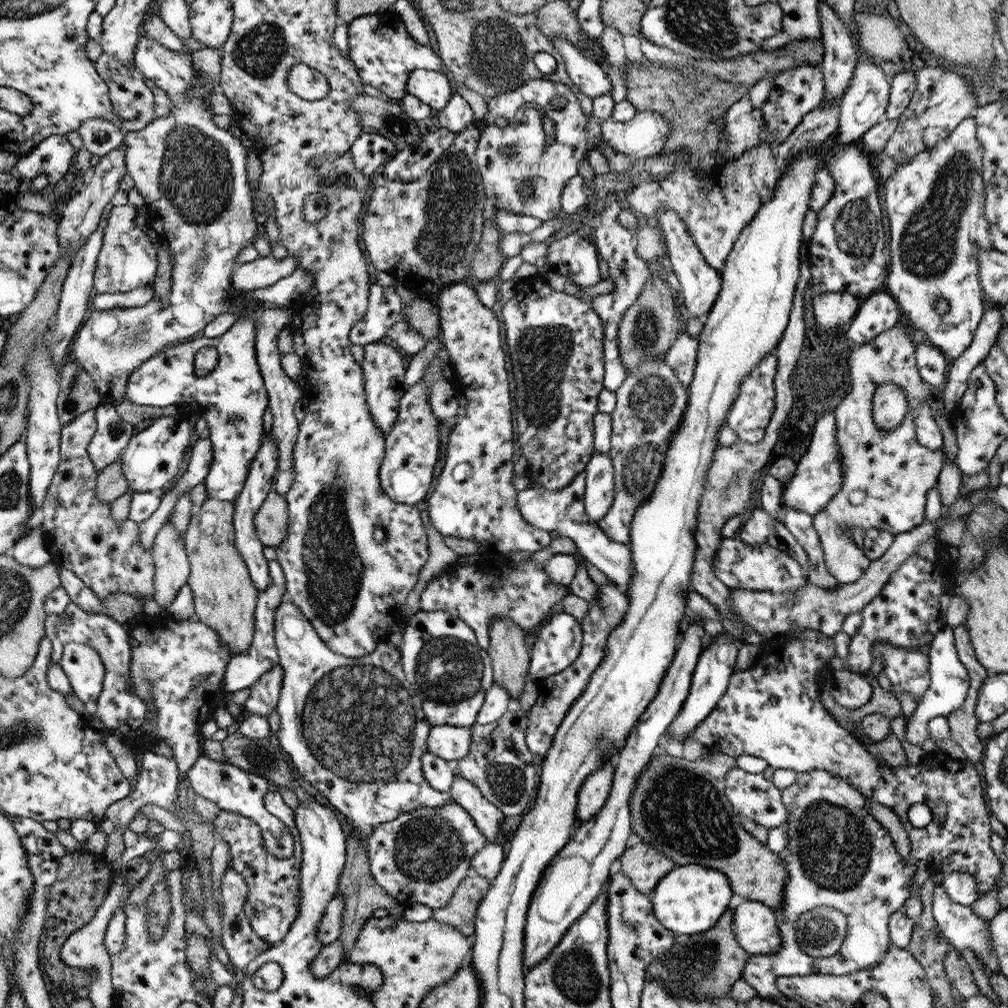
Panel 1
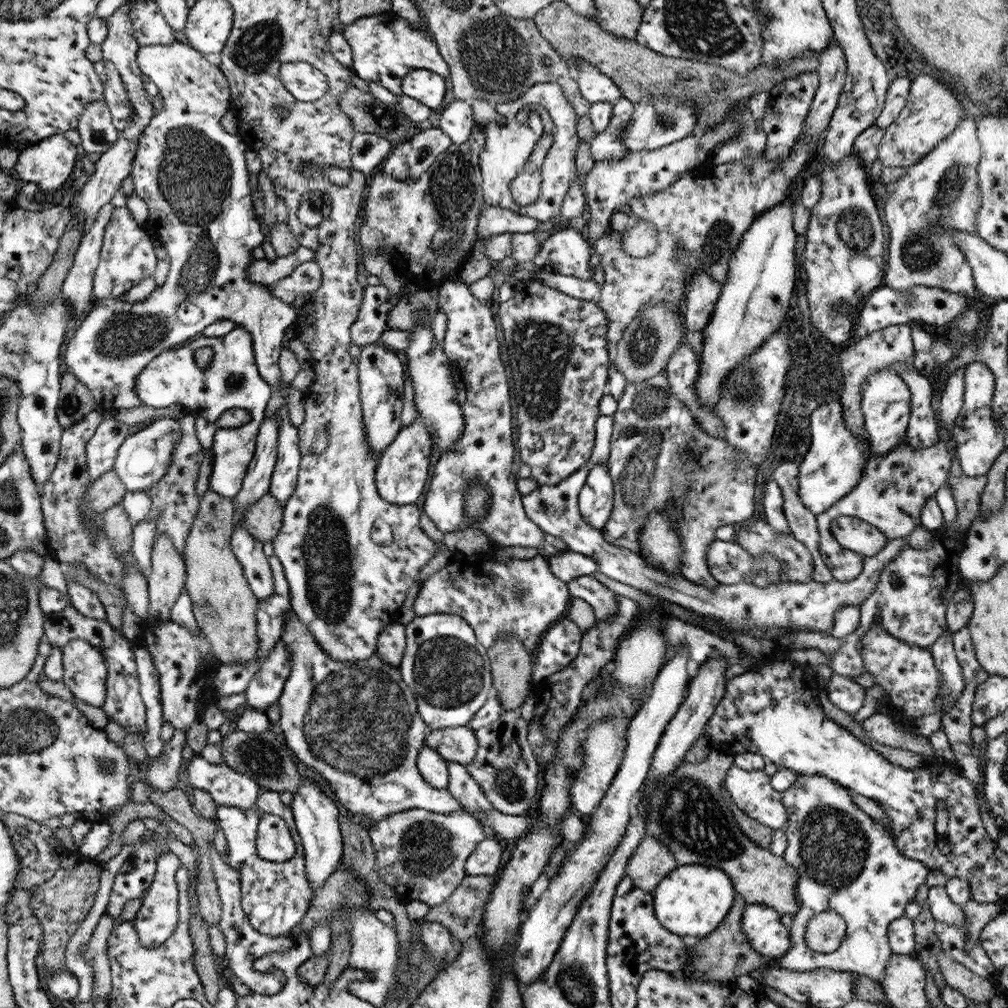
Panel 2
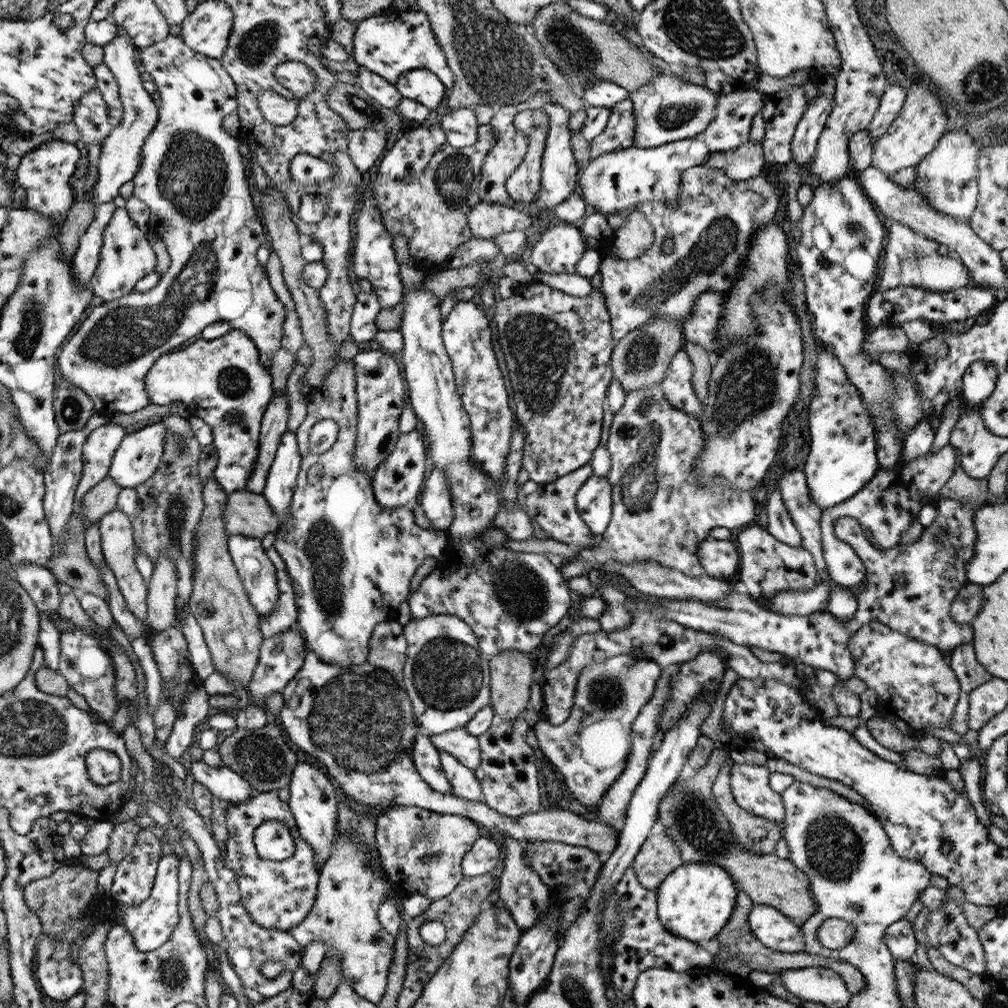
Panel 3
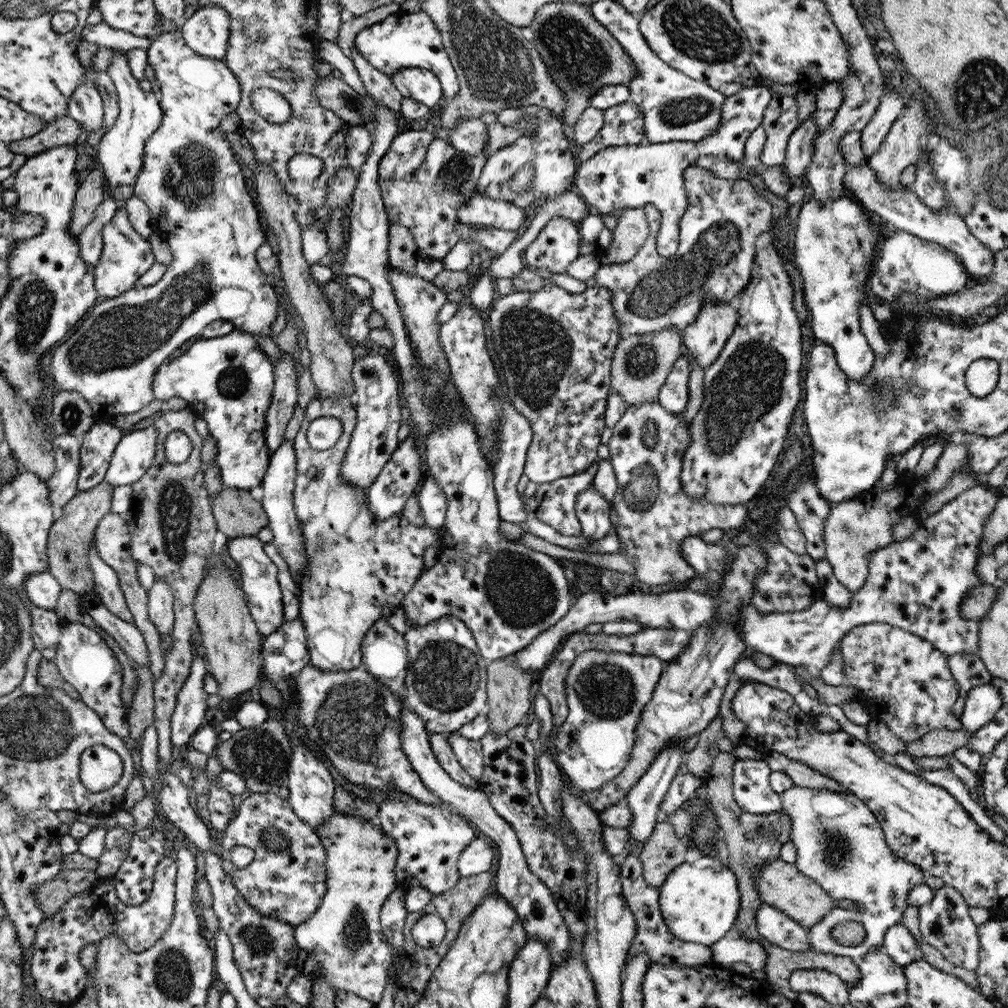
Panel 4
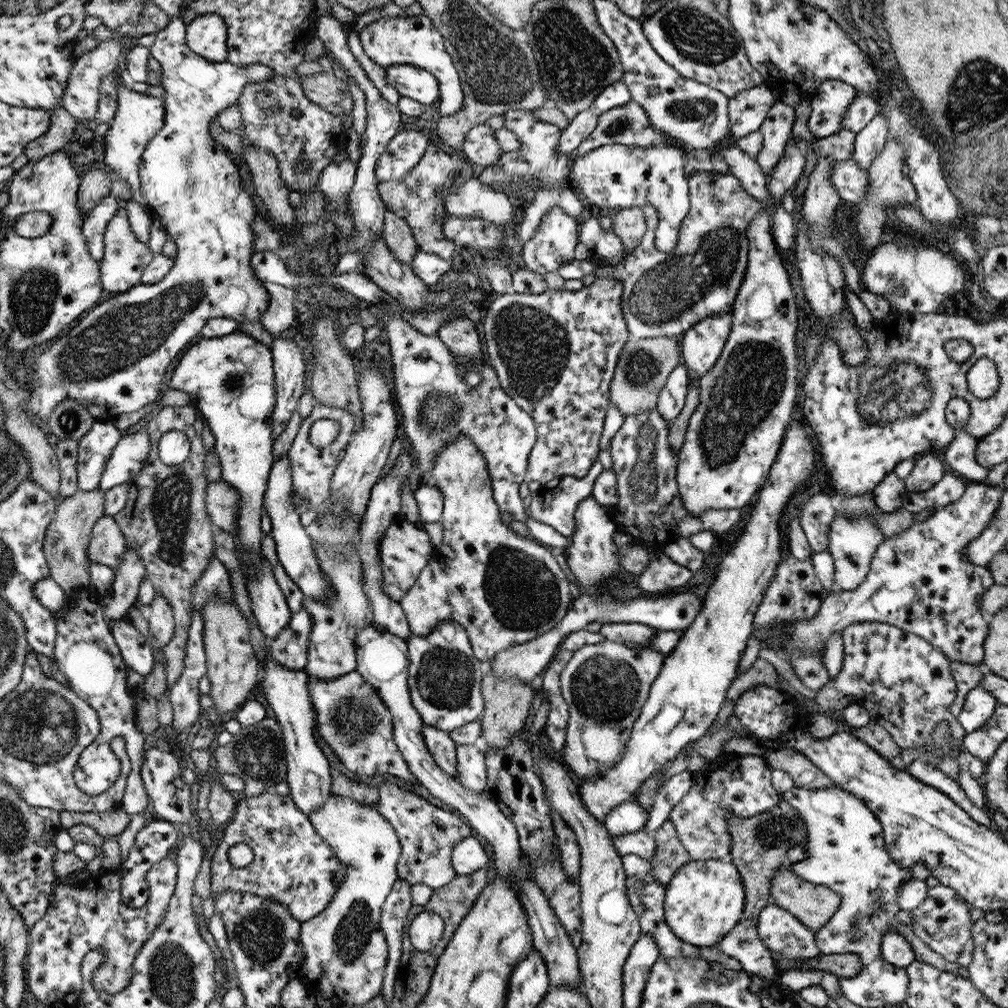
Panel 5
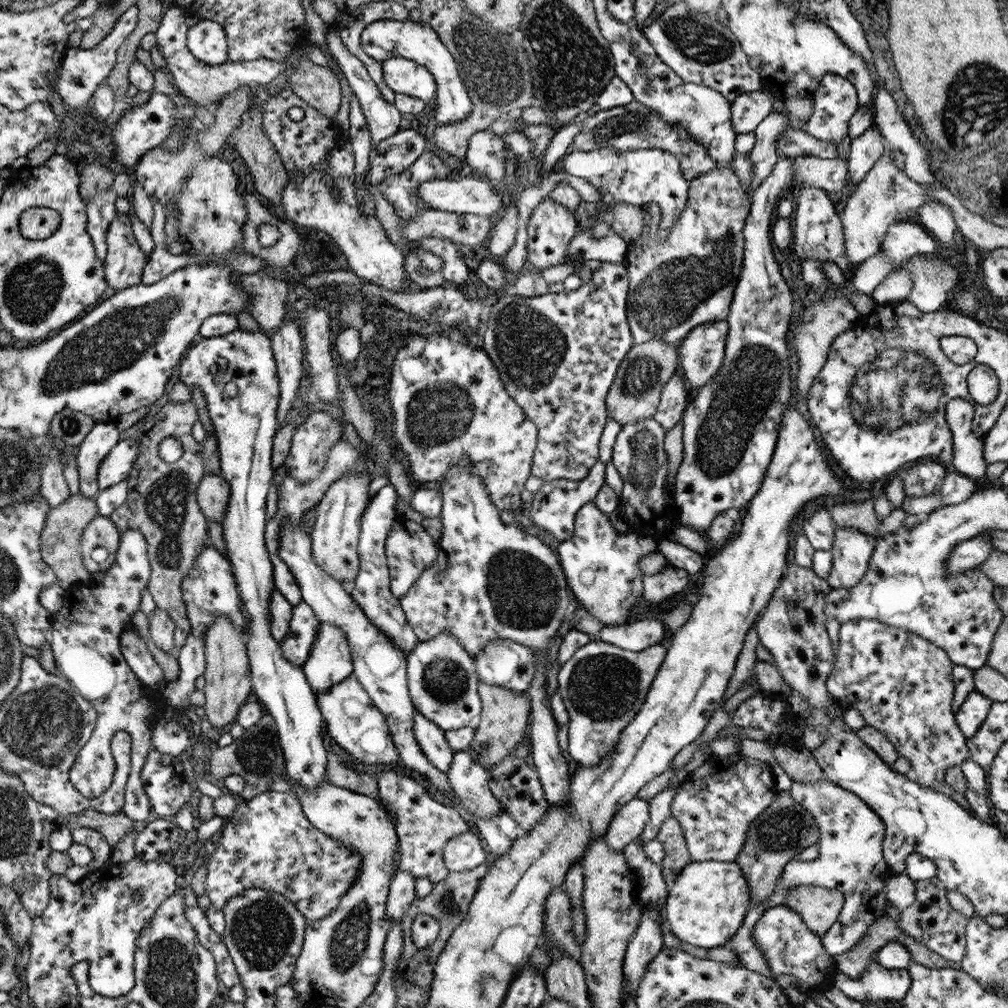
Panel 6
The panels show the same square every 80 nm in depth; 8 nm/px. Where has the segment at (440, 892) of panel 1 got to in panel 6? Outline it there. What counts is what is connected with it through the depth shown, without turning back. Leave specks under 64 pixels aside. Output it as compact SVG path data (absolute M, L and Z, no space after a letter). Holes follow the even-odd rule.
M384 768L377 788L382 794L381 806L387 806L395 814L395 831L400 844L397 870L411 872L416 879L429 878L434 883L444 880L449 873L442 856L444 843L471 830L466 820L456 809L432 799L413 772Z

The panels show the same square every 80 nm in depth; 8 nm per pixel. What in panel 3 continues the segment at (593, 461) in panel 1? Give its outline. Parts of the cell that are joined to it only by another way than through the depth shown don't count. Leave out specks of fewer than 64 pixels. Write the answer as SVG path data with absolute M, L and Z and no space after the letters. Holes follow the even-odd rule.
M592 475L576 493L577 514L594 535L606 530L612 513L612 485L607 477Z

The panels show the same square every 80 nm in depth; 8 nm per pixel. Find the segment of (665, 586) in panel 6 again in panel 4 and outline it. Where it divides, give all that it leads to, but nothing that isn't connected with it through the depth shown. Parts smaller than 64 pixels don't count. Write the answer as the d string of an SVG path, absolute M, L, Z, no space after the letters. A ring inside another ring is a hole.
M657 397L654 401L628 405L620 420L610 428L605 441L610 452L610 464L618 483L616 494L610 502L612 531L621 542L617 552L633 558L637 580L646 586L681 583L698 576L681 553L683 540L698 537L710 529L728 530L743 526L744 521L748 519L748 510L743 504L720 506L704 502L704 499L693 499L685 493L681 483L681 463L691 441L690 424L687 425L683 421L681 413L669 413L658 402Z

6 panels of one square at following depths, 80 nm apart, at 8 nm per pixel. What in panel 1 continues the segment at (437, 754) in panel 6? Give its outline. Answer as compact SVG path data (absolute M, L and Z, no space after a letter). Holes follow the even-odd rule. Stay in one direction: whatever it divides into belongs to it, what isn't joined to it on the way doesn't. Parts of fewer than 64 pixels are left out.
M454 774L449 793L451 800L457 802L472 816L486 841L496 843L500 828L504 824L505 814L495 804L486 800L476 786L460 775Z

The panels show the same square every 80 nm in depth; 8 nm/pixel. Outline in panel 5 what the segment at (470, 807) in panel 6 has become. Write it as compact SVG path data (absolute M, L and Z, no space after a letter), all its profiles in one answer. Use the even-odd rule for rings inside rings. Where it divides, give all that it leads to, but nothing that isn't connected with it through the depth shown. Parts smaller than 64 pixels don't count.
M464 744L464 746L455 746L458 768L456 780L464 788L475 792L477 795L484 795L486 790L487 767L485 756L473 744Z

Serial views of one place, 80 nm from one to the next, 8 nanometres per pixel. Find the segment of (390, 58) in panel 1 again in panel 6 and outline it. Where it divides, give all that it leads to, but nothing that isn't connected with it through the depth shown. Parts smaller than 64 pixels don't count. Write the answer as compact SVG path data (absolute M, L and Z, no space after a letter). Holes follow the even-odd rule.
M384 19L373 22L362 32L362 44L368 55L374 56L380 63L393 56L401 56L420 63L433 75L437 84L435 94L435 120L440 124L452 124L469 115L472 101L460 78L456 61L438 38L438 33L426 21L406 19L395 21Z

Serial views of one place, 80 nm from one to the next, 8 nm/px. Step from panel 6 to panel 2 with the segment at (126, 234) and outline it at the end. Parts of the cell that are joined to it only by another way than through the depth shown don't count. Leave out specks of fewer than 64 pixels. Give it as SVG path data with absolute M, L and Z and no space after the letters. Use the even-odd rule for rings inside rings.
M125 205L116 207L114 216L107 226L103 242L102 260L95 275L95 296L98 300L116 301L126 294L130 287L138 285L145 278L154 277L157 257L150 230L136 223L131 210Z

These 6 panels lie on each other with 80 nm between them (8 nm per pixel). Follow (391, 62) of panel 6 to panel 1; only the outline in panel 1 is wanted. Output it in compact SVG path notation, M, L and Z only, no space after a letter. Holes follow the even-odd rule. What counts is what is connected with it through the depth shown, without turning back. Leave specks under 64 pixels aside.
M430 69L413 70L408 77L406 90L428 105L441 111L451 99L450 80L440 71Z

